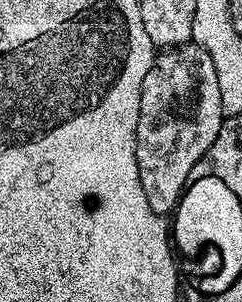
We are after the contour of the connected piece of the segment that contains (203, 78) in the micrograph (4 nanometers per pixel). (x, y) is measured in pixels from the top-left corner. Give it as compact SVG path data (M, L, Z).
M194 42L183 43L181 47L161 50L155 56L152 68L142 81L136 130L138 173L142 181L142 189L146 193L146 201L150 201L150 209L154 209L154 213L168 217L175 212L184 195L184 188L189 184L188 178L194 165L198 165L206 149L214 145L214 137L218 137L218 129L224 124L225 118L218 85L218 72L206 49Z

